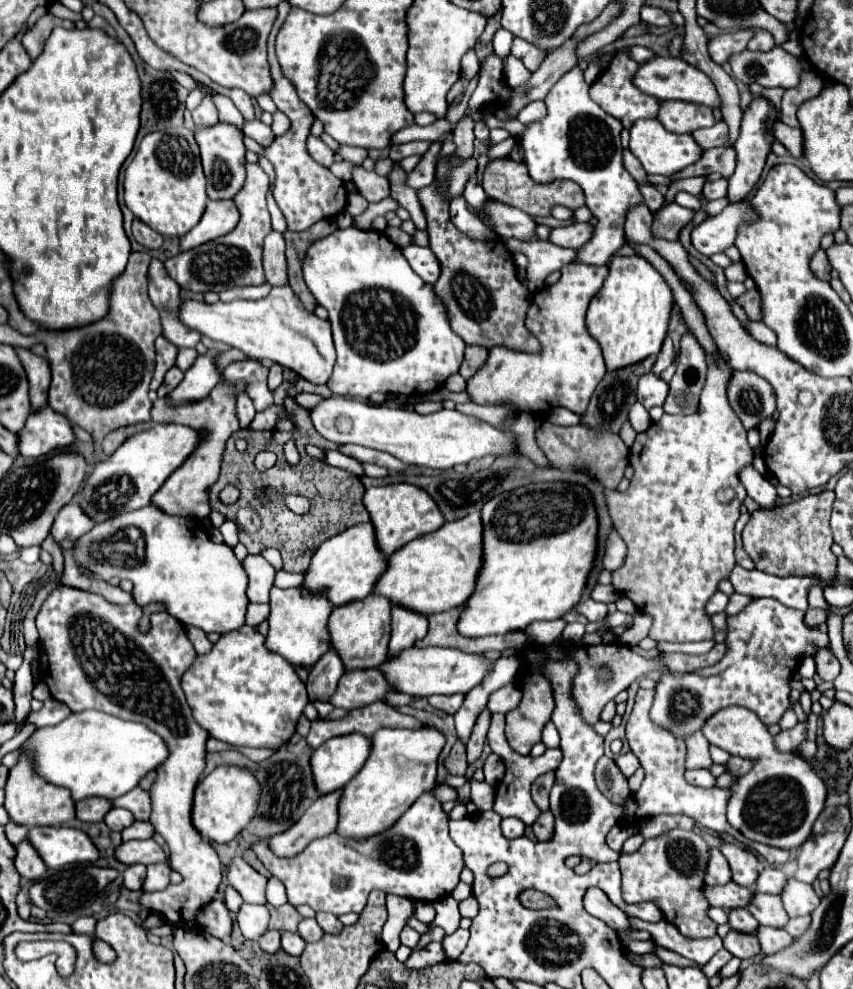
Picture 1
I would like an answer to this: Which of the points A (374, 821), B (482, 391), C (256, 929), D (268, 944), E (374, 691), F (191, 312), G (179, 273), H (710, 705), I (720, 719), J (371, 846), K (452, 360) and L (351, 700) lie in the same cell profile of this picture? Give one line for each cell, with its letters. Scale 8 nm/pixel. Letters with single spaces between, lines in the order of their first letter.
A
B
C
D
E L
F
G
H
I
J
K

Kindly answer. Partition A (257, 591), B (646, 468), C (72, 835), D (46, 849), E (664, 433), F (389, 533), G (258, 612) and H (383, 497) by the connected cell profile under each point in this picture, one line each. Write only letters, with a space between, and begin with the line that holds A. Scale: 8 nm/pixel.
A
B E
C D
F H
G

